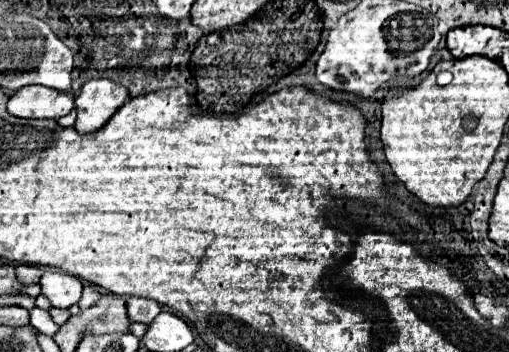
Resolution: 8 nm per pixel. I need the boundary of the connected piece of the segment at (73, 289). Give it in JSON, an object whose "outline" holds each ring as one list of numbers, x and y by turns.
{"outline":[[46,271,40,279,40,285,42,285,42,293,50,299,50,303,62,309,78,303,84,287,74,275,54,273,54,271]]}

